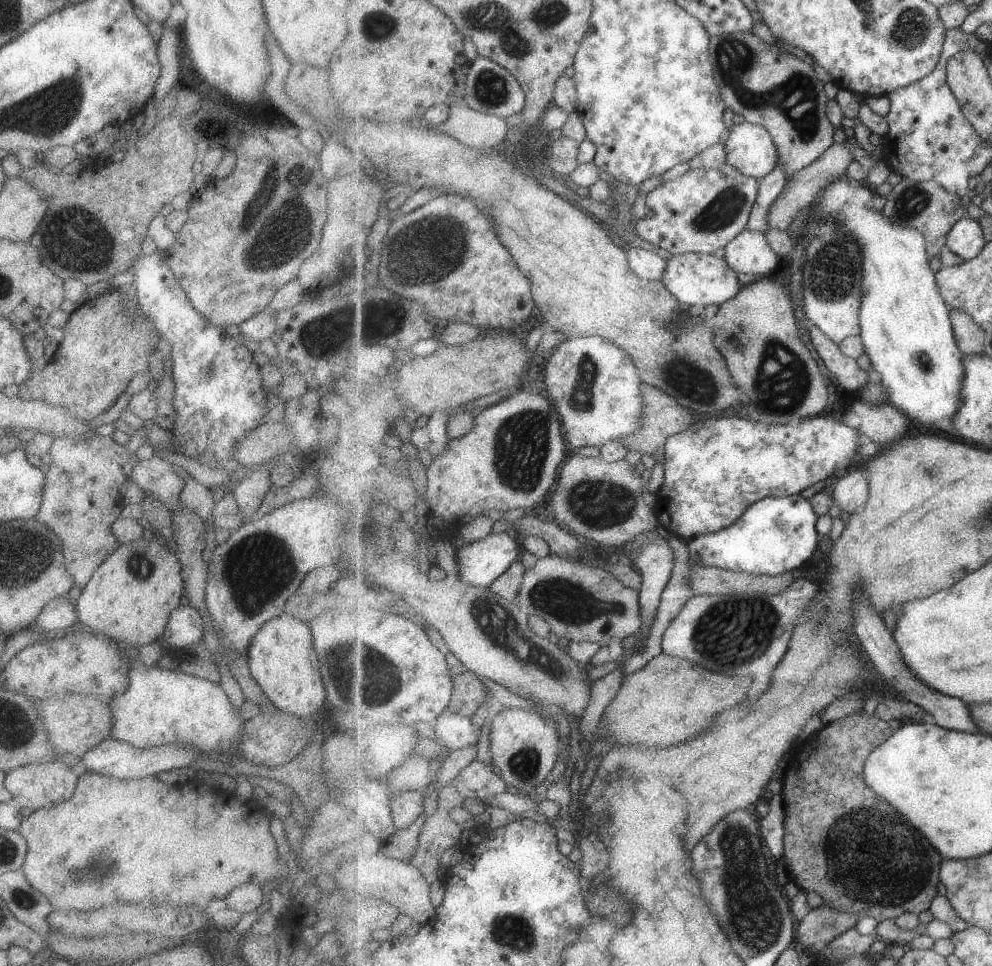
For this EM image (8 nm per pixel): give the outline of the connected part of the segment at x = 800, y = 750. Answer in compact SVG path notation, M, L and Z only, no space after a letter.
M864 711L835 720L812 740L798 742L781 779L784 858L790 881L801 891L818 893L835 911L872 916L879 922L896 920L907 912L920 916L929 911L944 863L929 840L911 828L893 806L879 800L869 788L863 794L866 759L894 731L876 714L868 716Z

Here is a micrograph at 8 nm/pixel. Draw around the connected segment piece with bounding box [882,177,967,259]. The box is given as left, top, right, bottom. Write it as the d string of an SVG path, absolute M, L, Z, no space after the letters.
M903 177L897 185L893 186L886 199L882 209L884 216L891 218L897 224L920 231L926 241L926 252L929 259L941 256L946 250L946 237L951 228L960 219L967 216L959 196L950 194L936 181L913 181L908 177Z

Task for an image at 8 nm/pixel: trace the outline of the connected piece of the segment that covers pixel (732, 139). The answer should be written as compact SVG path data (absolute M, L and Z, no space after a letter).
M748 121L734 125L725 141L728 164L747 176L761 180L773 172L780 162L780 150L773 141L772 134L763 126Z

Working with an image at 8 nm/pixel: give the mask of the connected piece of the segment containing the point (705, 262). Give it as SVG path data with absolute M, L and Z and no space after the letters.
M684 253L672 256L668 262L662 282L685 308L695 305L701 305L703 308L716 305L720 308L724 303L738 296L744 288L739 282L737 272L731 268L725 256L717 258L714 254Z

